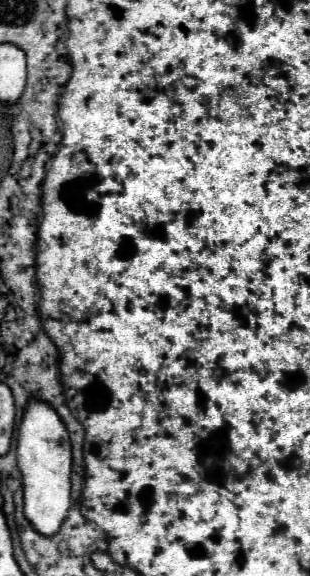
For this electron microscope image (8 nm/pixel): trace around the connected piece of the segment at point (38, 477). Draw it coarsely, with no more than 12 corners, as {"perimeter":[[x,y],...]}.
{"perimeter":[[31,399],[19,427],[23,513],[53,537],[71,505],[69,433]]}

